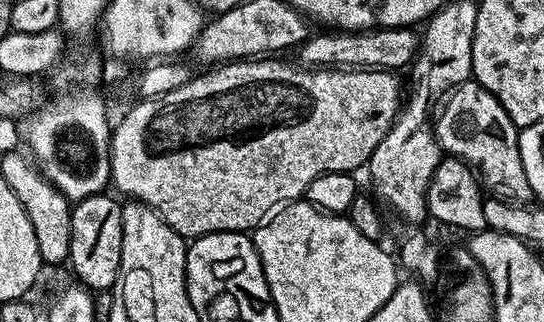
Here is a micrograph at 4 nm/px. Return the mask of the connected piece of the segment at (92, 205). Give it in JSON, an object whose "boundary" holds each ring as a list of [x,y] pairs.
{"boundary":[[[109,193],[92,195],[86,199],[76,200],[72,204],[71,213],[71,249],[69,250],[68,266],[73,266],[77,274],[76,282],[90,292],[108,292],[119,277],[119,261],[123,257],[123,217],[121,216],[122,204],[116,203]]]}

